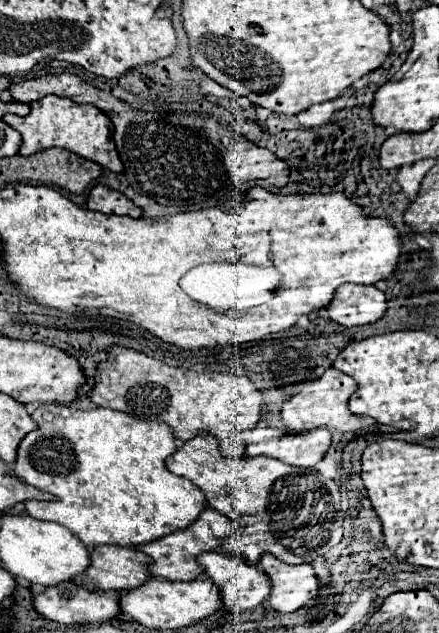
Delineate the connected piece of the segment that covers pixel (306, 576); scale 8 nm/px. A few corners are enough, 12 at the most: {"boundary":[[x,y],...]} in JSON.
{"boundary":[[262,555],[270,577],[268,603],[294,613],[316,599],[320,583],[312,565],[286,565]]}

